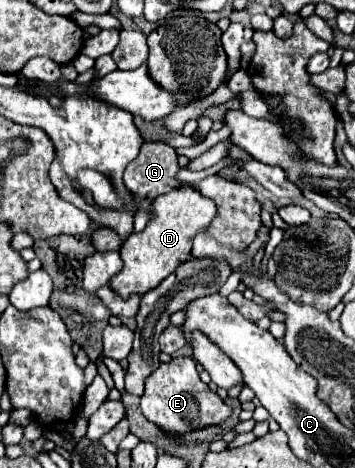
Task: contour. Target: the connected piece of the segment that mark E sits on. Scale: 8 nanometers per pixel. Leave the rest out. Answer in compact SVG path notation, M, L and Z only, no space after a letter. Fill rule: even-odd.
M172 358L168 364L162 364L156 372L152 372L140 398L140 408L142 414L150 418L150 422L154 422L162 432L172 436L182 436L208 426L218 426L232 414L232 408L226 406L222 398L200 380L196 362L192 358Z

